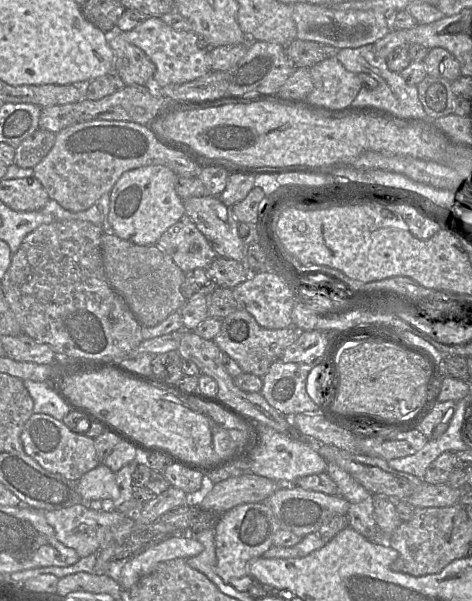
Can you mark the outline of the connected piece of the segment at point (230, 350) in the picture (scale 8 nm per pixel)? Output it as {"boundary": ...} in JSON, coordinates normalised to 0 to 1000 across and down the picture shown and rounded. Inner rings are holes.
{"boundary":[[[504,512],[470,531],[468,547],[451,567],[470,586],[500,601],[515,621],[557,627],[576,604],[593,597],[600,584],[631,564],[633,554],[625,544],[564,547],[532,522]]]}

